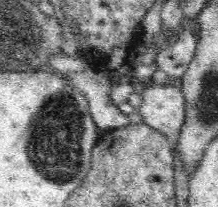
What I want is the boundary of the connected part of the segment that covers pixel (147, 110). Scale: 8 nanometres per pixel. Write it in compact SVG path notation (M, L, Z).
M148 84L140 89L142 103L137 109L142 122L165 136L179 134L185 120L185 97L182 89L169 84Z

